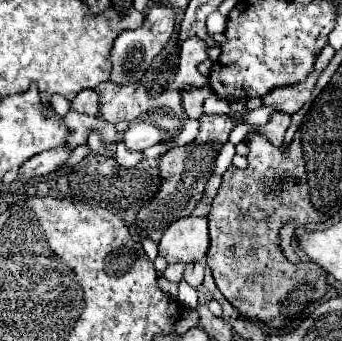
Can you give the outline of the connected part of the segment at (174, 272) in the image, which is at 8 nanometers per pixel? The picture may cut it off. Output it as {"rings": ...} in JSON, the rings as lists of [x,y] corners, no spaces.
{"rings":[[[185,264],[169,265],[163,274],[167,280],[178,284],[183,278],[184,268]]]}

